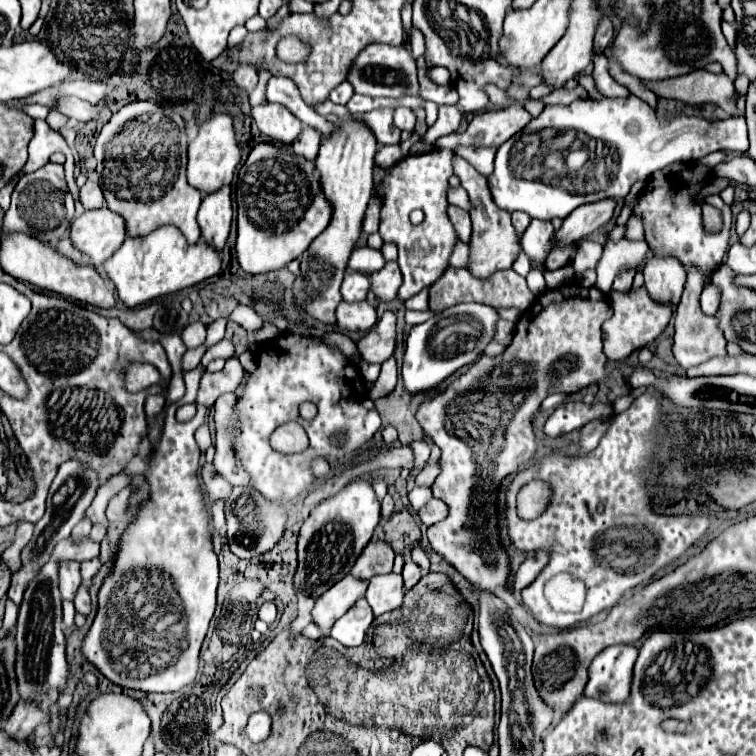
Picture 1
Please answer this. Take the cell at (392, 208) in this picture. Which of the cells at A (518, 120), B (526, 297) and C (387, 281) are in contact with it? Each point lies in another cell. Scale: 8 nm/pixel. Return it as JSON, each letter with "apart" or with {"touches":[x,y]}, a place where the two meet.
{"A":{"touches":[444,148]},"B":{"touches":[437,278]},"C":{"touches":[402,277]}}

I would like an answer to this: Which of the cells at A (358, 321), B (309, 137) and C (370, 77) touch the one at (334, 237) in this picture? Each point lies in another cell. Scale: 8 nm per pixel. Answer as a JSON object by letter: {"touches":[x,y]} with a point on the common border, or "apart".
{"A":{"touches":[335,313]},"B":{"touches":[318,148]},"C":"apart"}

